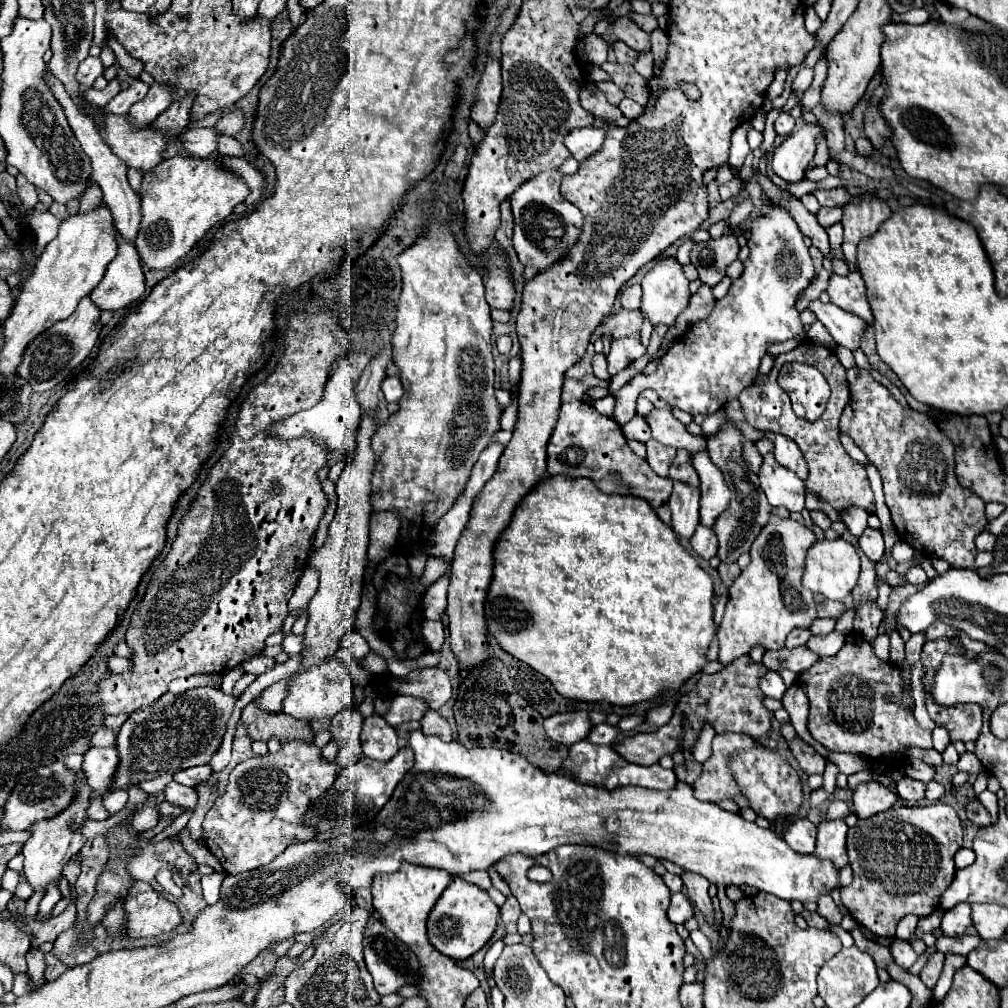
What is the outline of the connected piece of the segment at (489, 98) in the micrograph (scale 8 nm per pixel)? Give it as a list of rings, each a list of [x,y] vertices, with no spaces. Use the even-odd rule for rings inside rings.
[[[490,58],[486,64],[486,70],[482,74],[482,80],[478,84],[478,100],[476,100],[476,106],[470,116],[472,122],[476,122],[480,126],[480,130],[486,130],[494,122],[498,102],[500,102],[500,92],[502,92],[500,64]]]

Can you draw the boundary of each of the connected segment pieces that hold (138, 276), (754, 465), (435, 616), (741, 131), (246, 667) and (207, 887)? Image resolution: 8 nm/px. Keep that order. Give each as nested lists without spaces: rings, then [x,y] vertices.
[[[120,232],[116,234],[116,242],[118,254],[106,268],[106,274],[100,284],[90,294],[90,300],[100,310],[110,312],[132,304],[144,294],[144,274],[134,244],[120,238]]]
[[[744,440],[744,462],[752,472],[758,472],[760,464],[762,464],[762,456],[756,450],[754,442],[750,442],[750,440]]]
[[[442,576],[432,584],[430,590],[426,590],[422,598],[422,610],[428,620],[442,620],[446,612],[446,590],[448,590],[448,576]]]
[[[746,122],[744,126],[738,126],[738,128],[732,132],[732,148],[730,148],[728,166],[734,168],[734,170],[740,170],[740,168],[742,168],[744,158],[746,158],[746,154],[750,152],[750,146],[748,146],[748,140],[746,140],[748,130],[752,130],[752,124],[750,124],[750,122]]]
[[[258,654],[258,656],[250,658],[250,660],[246,660],[244,664],[240,664],[240,668],[242,668],[244,672],[262,674],[262,672],[268,672],[268,670],[272,670],[272,668],[274,668],[274,660],[272,660],[272,658],[268,658],[268,656]]]
[[[212,872],[208,876],[202,876],[202,890],[208,904],[214,904],[220,898],[220,884],[224,880],[224,872]]]

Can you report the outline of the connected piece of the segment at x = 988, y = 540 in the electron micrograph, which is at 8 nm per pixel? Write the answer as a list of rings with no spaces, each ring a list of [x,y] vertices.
[[[983,530],[983,532],[975,538],[975,544],[978,551],[993,551],[996,541],[997,536],[987,532],[987,530]]]

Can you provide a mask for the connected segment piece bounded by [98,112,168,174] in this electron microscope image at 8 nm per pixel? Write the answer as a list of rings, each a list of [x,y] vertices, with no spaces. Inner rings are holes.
[[[102,112],[102,120],[104,128],[98,126],[100,136],[130,168],[140,168],[148,174],[160,164],[162,152],[168,144],[160,132],[156,132],[154,128],[134,130],[128,124],[126,116],[112,116]]]

